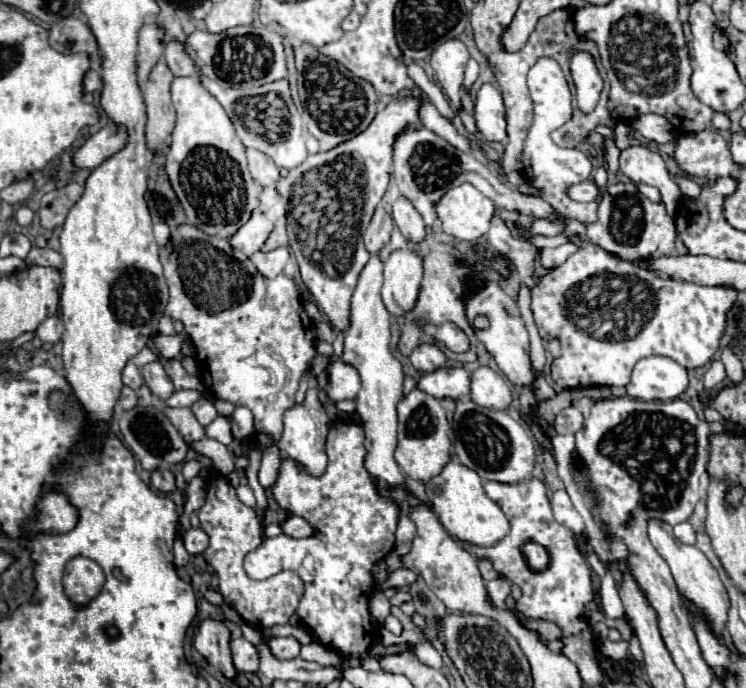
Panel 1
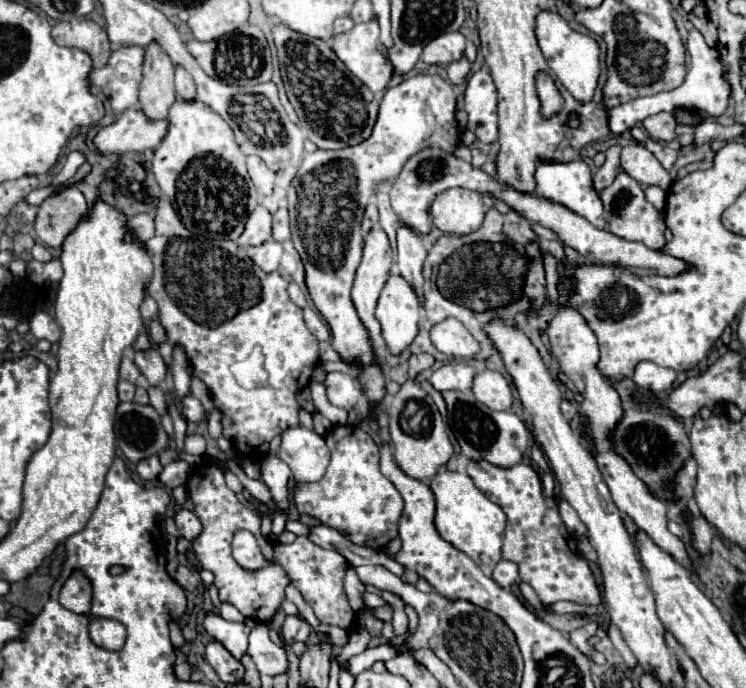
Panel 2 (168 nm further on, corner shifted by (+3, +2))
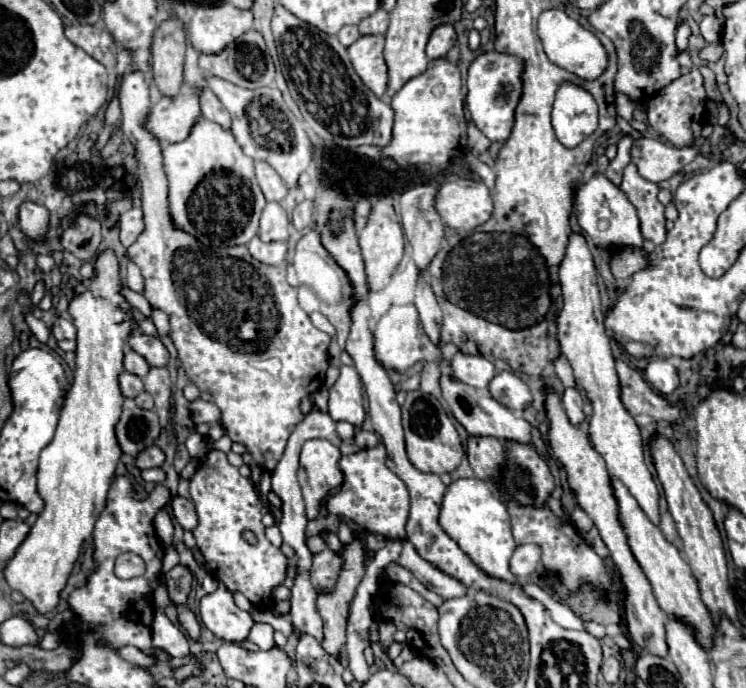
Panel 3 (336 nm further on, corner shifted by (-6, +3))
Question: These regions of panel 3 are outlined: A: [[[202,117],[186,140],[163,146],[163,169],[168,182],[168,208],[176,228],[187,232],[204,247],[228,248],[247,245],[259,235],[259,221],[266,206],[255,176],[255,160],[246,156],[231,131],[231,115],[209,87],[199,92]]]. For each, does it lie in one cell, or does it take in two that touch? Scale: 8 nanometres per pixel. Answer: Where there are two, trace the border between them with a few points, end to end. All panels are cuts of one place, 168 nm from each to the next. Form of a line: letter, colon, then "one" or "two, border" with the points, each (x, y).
A: two, border (202, 117), (206, 117), (230, 131)

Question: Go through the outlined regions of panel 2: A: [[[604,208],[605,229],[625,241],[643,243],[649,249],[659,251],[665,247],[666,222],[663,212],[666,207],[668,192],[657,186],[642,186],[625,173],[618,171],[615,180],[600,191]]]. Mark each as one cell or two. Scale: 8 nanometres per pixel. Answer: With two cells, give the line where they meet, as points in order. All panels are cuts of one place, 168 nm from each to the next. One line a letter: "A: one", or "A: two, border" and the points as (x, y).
A: two, border (645, 187), (643, 189), (644, 196), (662, 213)

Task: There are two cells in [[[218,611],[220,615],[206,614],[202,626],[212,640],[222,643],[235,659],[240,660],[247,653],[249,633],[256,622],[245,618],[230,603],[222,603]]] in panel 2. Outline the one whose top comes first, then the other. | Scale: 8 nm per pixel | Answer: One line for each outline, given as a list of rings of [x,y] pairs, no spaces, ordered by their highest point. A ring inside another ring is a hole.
[[[222,603],[218,608],[220,617],[231,622],[244,622],[245,616],[237,608],[233,607],[230,603]]]
[[[212,612],[206,614],[202,622],[202,626],[212,636],[212,640],[222,643],[223,647],[238,660],[247,653],[249,633],[255,624],[255,621],[247,618],[244,622],[226,621]]]

